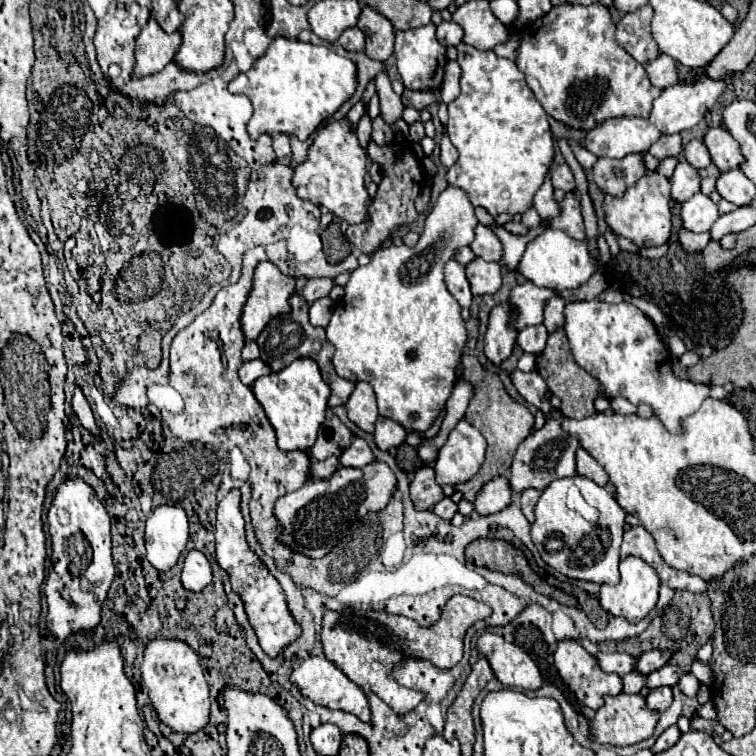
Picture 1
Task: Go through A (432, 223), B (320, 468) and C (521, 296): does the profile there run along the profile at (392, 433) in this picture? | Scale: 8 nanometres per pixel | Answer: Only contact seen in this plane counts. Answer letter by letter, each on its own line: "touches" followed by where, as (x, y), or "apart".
A: touches (394, 421)
B: apart
C: apart

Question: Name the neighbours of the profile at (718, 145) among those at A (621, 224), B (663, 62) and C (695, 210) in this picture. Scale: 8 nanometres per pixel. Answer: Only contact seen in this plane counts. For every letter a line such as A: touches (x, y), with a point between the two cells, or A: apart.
A: apart
B: apart
C: apart

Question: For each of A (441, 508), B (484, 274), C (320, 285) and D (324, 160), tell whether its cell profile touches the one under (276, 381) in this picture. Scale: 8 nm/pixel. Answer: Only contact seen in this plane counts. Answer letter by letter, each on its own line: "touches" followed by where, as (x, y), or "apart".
A: apart
B: apart
C: apart
D: apart

